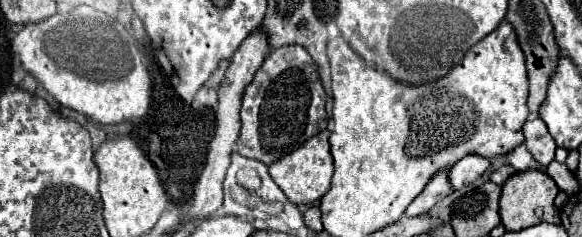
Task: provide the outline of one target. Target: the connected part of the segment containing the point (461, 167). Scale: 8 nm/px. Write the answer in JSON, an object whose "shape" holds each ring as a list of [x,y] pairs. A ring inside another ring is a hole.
{"shape":[[[467,156],[467,158],[461,158],[451,170],[449,170],[449,184],[451,184],[451,190],[459,190],[461,186],[465,184],[471,184],[475,182],[477,178],[483,176],[483,172],[489,168],[489,160],[485,158],[479,158],[479,156]]]}

